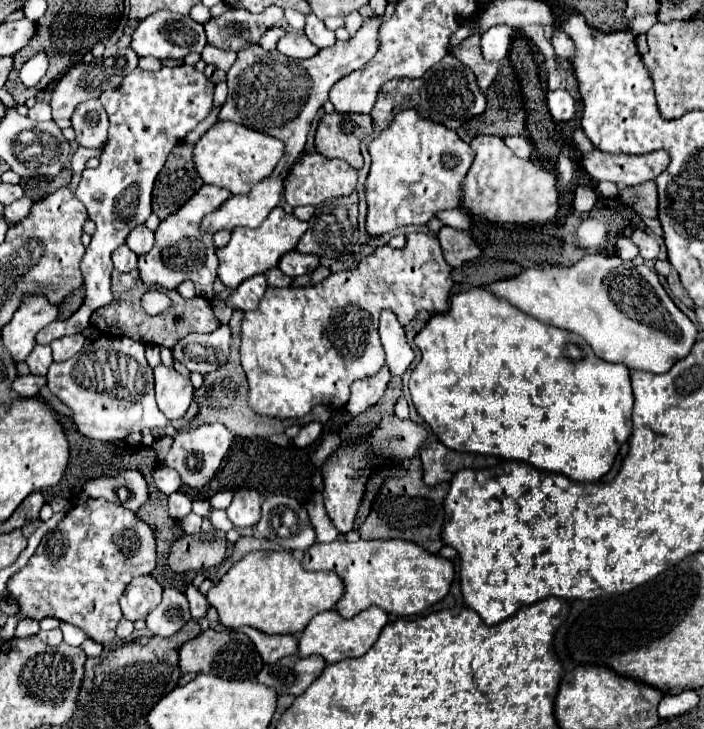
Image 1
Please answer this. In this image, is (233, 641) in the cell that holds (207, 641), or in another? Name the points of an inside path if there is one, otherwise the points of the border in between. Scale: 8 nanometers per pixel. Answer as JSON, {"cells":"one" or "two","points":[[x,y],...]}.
{"cells":"one","points":[[218,644]]}

